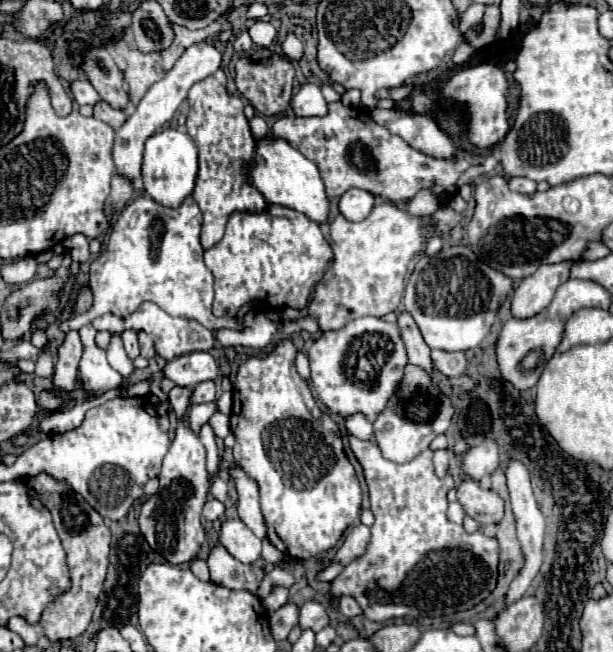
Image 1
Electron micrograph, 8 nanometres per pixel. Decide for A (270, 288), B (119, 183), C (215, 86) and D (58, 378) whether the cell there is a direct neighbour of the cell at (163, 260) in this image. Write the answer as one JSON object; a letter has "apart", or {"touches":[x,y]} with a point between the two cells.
{"A":{"touches":[213,283]},"B":{"touches":[124,206]},"C":{"touches":[202,221]},"D":{"touches":[70,330]}}

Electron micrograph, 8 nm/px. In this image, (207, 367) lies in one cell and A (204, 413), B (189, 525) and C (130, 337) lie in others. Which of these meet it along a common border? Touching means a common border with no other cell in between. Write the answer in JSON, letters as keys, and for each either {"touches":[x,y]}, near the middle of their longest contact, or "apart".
{"A":"apart","B":{"touches":[184,386]},"C":"apart"}

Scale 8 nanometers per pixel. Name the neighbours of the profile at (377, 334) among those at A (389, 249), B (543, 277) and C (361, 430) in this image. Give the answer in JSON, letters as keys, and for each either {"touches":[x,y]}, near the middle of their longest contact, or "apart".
{"A":{"touches":[351,320]},"B":"apart","C":{"touches":[361,414]}}

